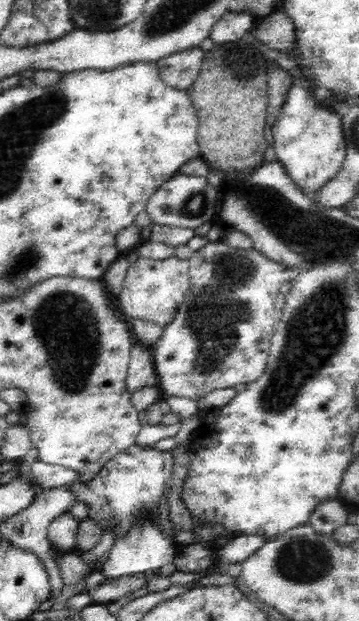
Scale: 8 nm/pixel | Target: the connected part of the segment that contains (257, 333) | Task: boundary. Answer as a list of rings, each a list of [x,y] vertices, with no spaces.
[[[223,240],[209,241],[204,247],[191,253],[190,258],[190,287],[179,305],[179,310],[175,318],[163,327],[162,334],[152,349],[152,364],[155,367],[155,372],[158,377],[158,385],[163,395],[178,396],[179,398],[190,398],[191,400],[199,400],[205,394],[209,394],[211,390],[221,390],[221,388],[238,387],[242,384],[247,384],[249,381],[255,380],[264,372],[265,365],[267,364],[267,356],[271,346],[272,336],[275,334],[276,327],[280,321],[280,311],[275,307],[275,297],[279,292],[282,283],[295,279],[302,269],[306,269],[307,265],[304,262],[296,267],[289,267],[277,261],[271,260],[264,255],[264,253],[256,249],[236,249],[228,245]]]

